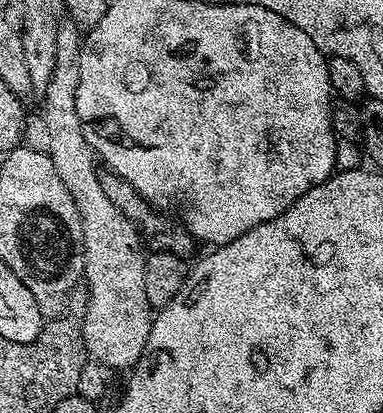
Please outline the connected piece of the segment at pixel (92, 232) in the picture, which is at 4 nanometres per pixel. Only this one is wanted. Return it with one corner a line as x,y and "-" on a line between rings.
69,18
60,19
53,74
41,90
43,136
47,139
45,151
51,157
53,170
57,170
57,178
65,182
79,211
83,235
82,279
85,284
87,280
87,309
81,319
83,345
87,347
88,357
108,370
130,370
145,350
153,319
152,306
145,298
145,252
138,248
141,244
139,229
109,202
105,190
101,190
97,160
87,146
83,123
77,118
80,47
79,25

